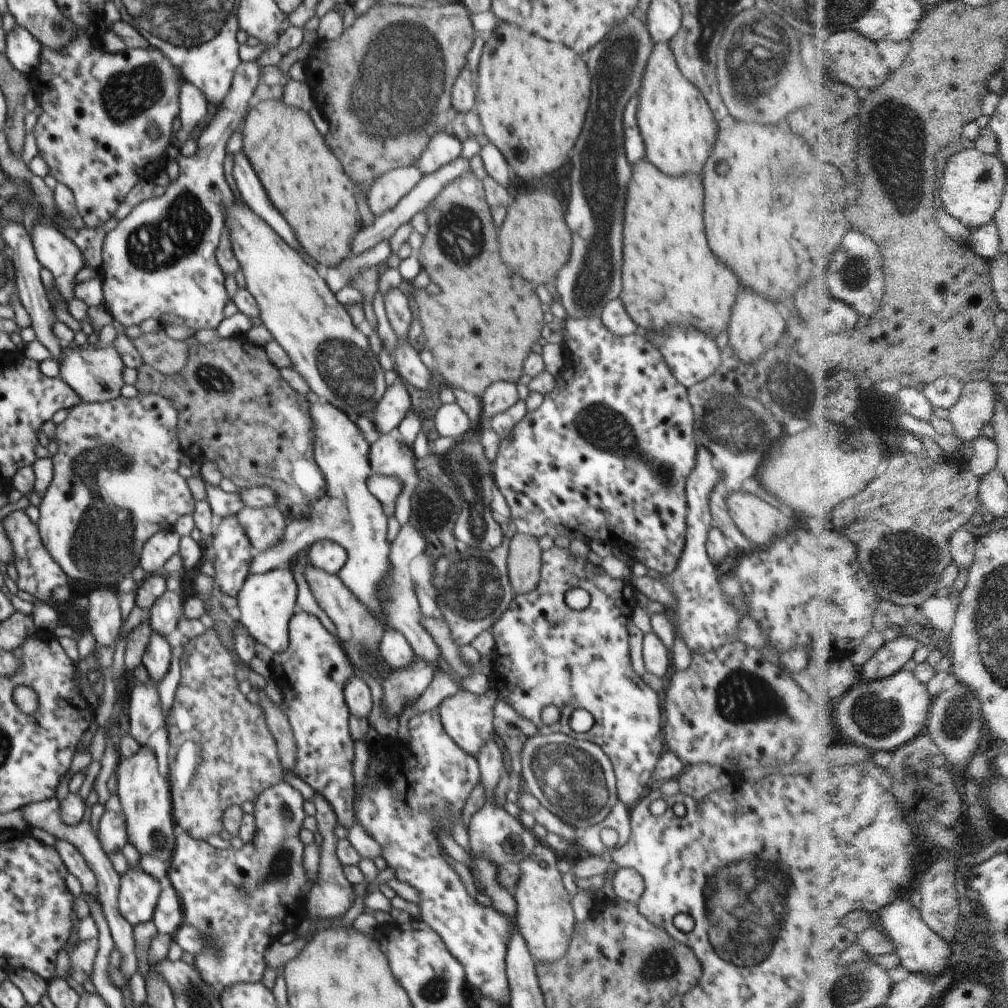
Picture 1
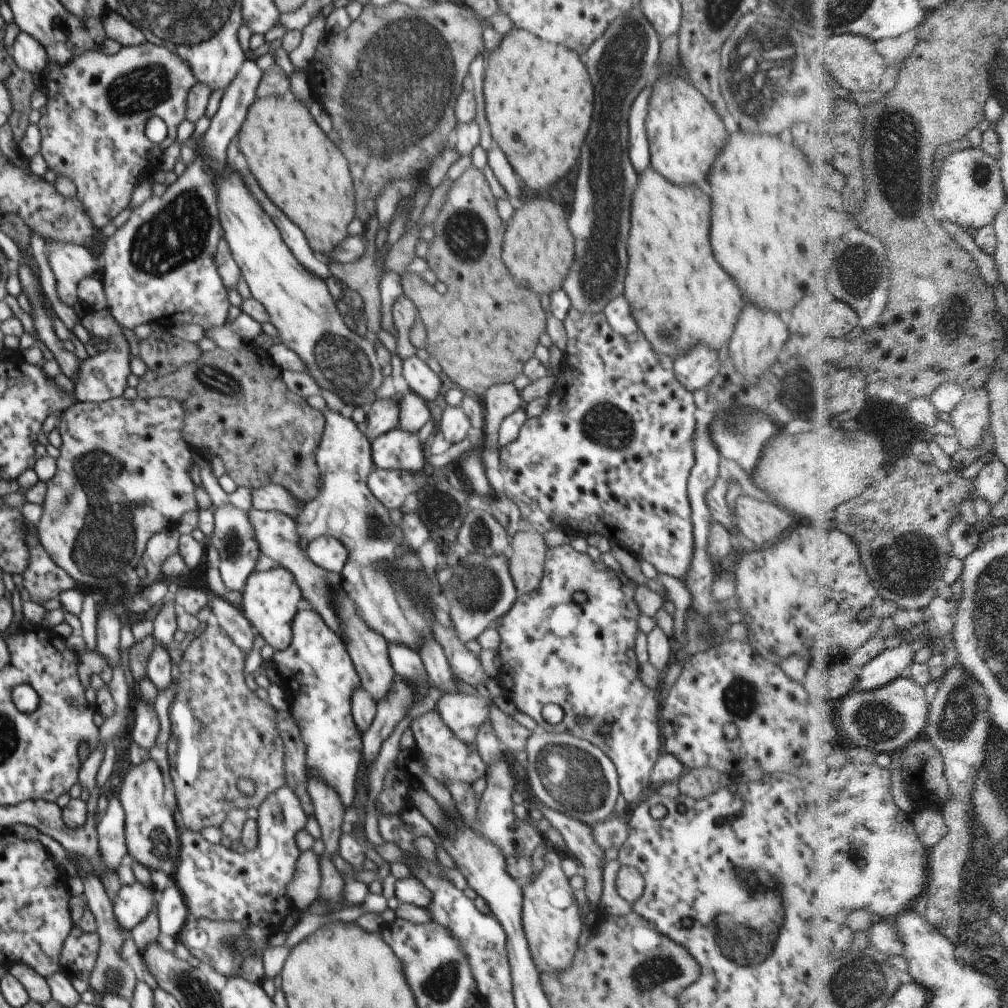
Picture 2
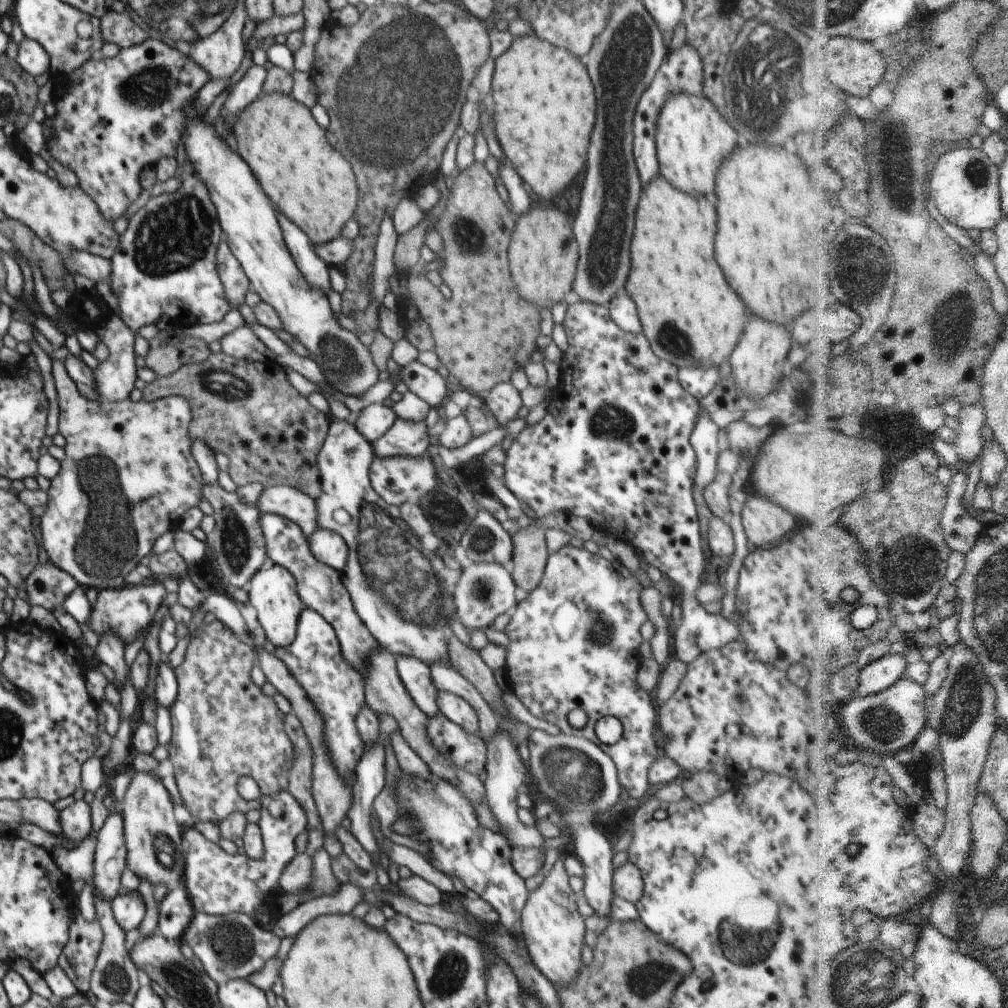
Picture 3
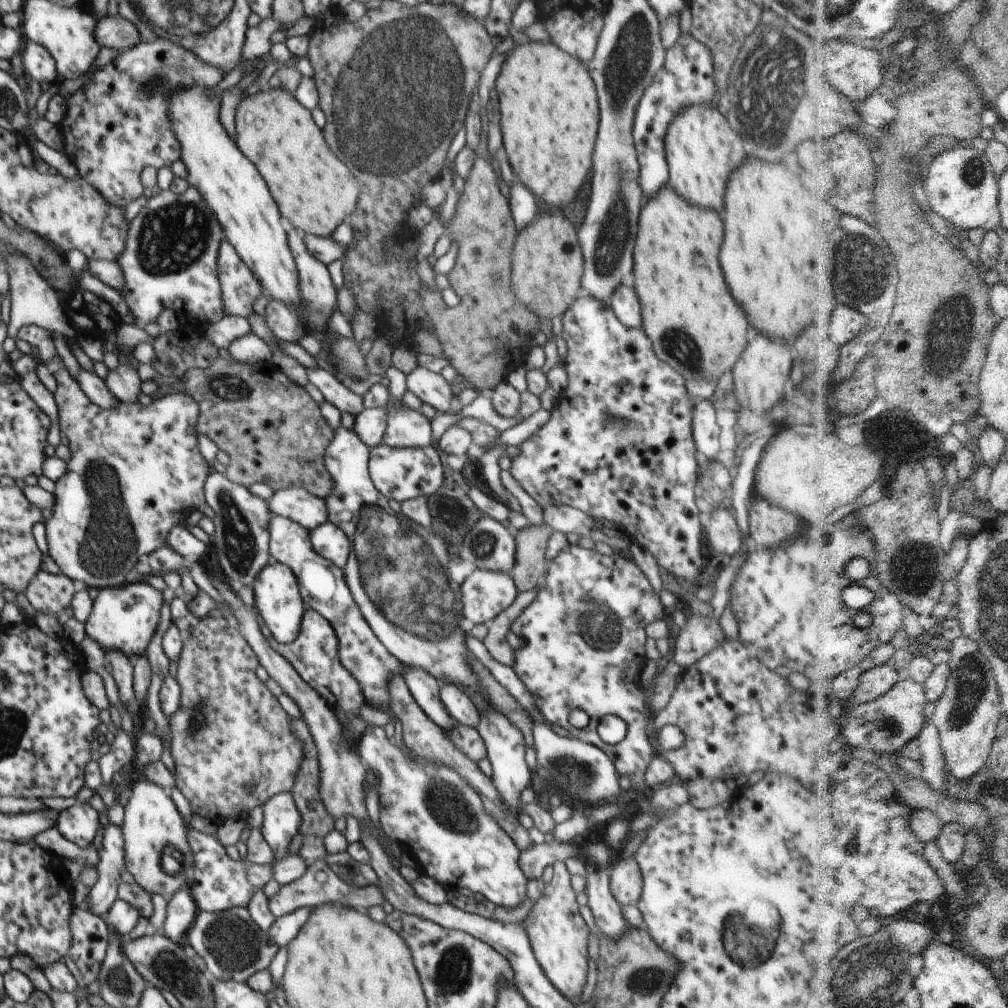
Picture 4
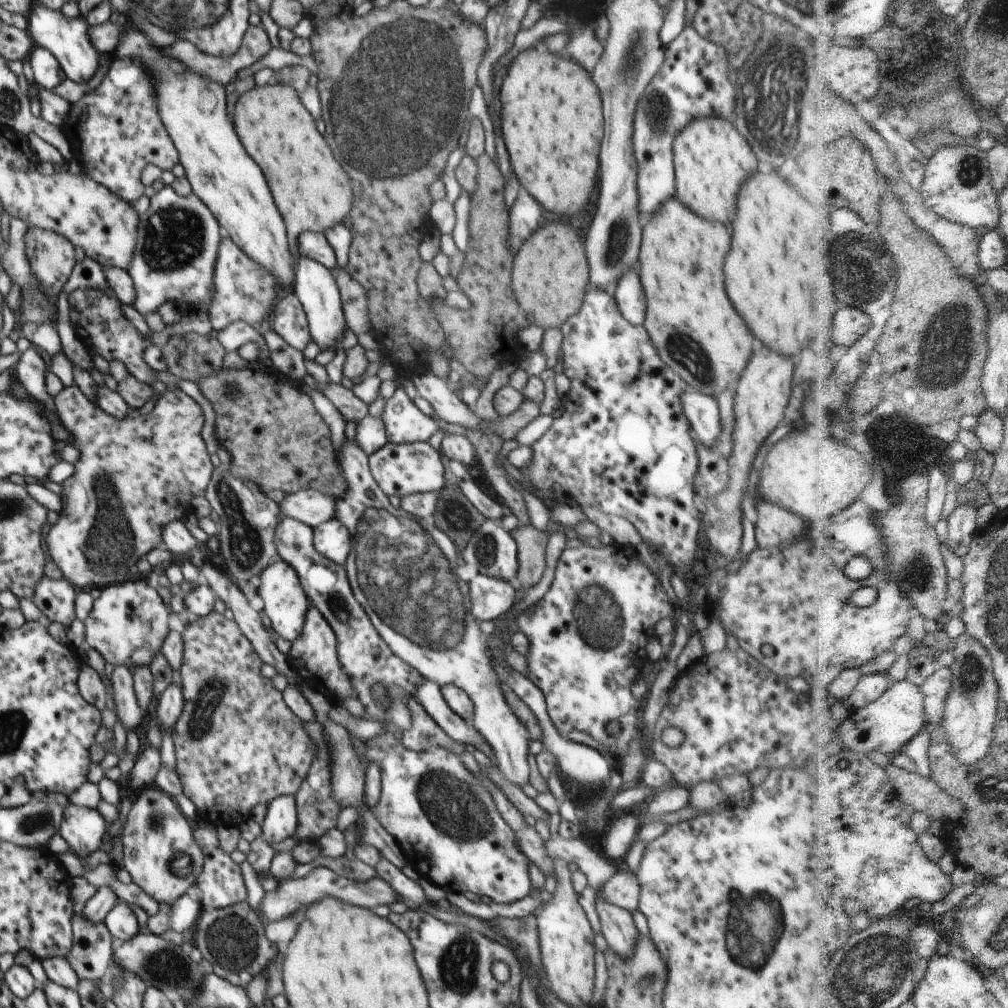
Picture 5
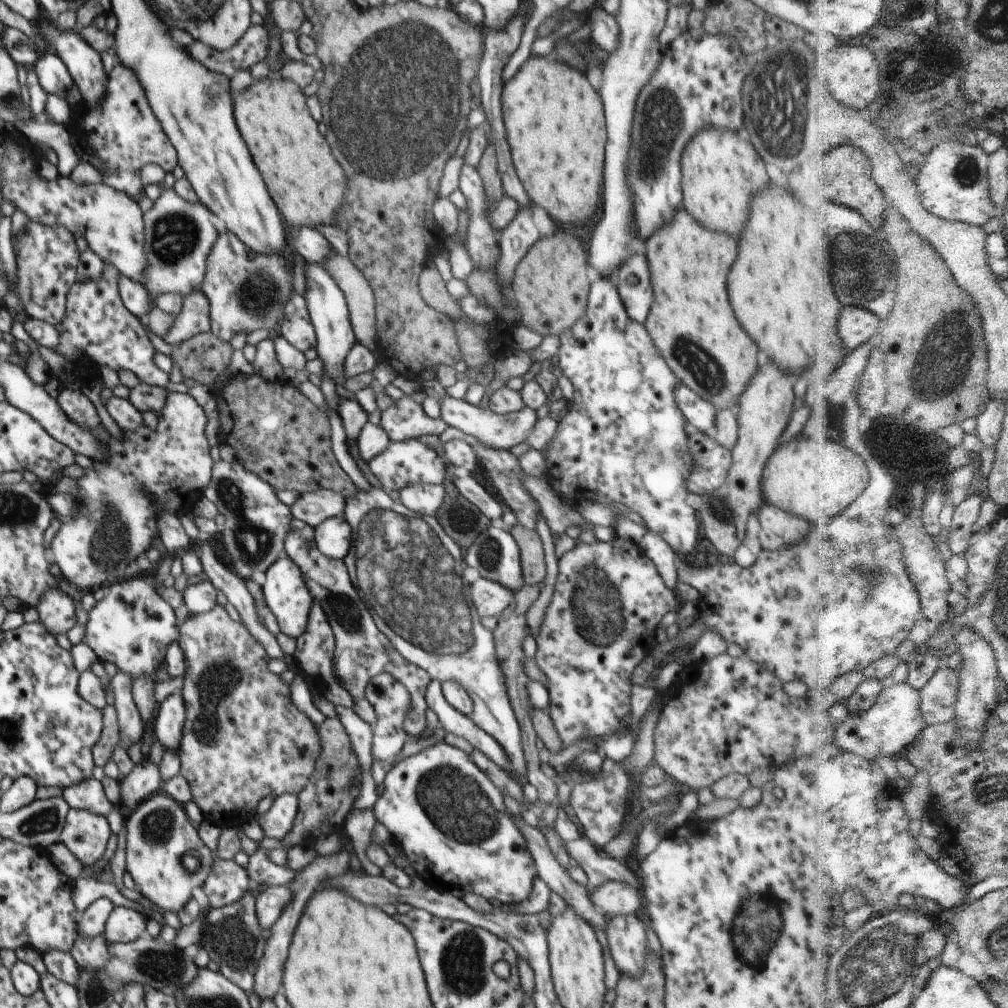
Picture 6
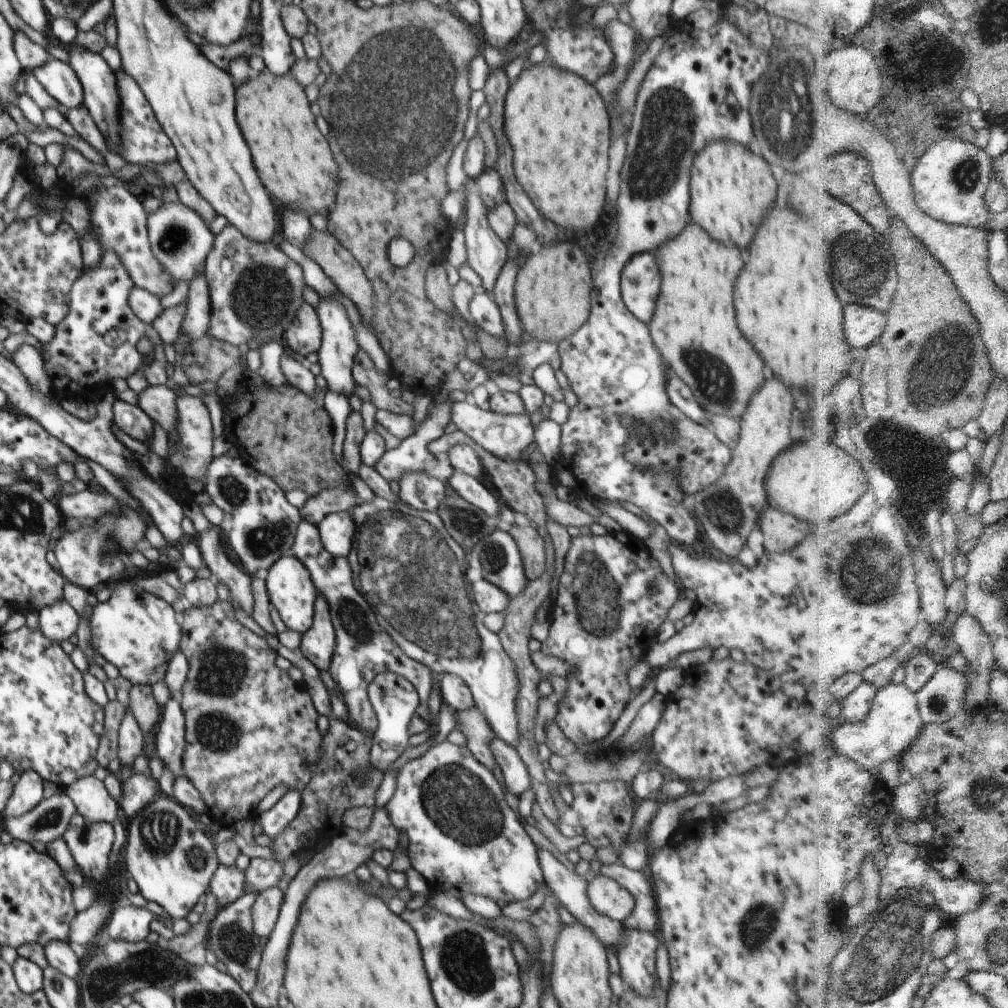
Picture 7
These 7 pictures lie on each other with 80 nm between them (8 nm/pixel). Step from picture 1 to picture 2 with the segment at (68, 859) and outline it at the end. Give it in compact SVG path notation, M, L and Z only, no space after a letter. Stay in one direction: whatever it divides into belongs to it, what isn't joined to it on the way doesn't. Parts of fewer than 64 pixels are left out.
M91 874L87 878L81 878L84 883L83 895L85 902L94 913L97 922L97 933L101 940L101 945L97 954L97 959L89 978L90 990L98 994L98 996L112 995L112 999L119 1002L129 1003L137 979L134 971L126 959L120 955L120 948L125 941L123 932L119 927L119 922L115 919L113 913L113 902L105 893L104 885L96 874Z

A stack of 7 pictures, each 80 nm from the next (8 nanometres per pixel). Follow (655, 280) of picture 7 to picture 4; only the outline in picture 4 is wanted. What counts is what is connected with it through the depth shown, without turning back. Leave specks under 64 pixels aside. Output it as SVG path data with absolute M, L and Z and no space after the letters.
M619 286L609 300L614 314L618 320L628 328L640 328L643 326L641 304L632 286Z

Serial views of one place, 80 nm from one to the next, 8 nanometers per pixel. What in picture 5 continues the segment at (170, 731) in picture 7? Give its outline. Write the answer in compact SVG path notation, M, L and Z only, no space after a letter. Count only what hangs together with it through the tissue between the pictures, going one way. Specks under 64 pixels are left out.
M172 683L166 690L161 692L158 706L156 706L155 717L155 722L159 729L172 732L181 717L184 705L183 690L180 686Z

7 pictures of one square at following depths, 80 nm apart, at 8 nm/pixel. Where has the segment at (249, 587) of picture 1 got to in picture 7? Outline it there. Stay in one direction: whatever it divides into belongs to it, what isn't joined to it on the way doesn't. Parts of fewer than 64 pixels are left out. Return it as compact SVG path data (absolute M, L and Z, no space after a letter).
M296 555L279 558L269 568L265 583L269 592L269 601L274 604L287 628L300 633L306 632L313 623L318 592L308 569L299 558Z

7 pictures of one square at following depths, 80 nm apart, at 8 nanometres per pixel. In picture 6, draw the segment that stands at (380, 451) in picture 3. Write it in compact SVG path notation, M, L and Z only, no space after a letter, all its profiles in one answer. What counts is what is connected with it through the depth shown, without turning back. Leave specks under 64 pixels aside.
M403 396L394 406L381 412L380 426L392 442L416 439L426 434L439 436L449 428L449 424L442 418L428 417L422 407L408 396Z

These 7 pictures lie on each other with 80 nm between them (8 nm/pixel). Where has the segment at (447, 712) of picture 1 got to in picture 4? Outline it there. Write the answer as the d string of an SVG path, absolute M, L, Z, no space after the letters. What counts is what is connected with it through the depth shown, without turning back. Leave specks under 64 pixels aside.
M442 683L439 695L446 710L458 721L459 725L475 728L480 712L468 695L456 685Z

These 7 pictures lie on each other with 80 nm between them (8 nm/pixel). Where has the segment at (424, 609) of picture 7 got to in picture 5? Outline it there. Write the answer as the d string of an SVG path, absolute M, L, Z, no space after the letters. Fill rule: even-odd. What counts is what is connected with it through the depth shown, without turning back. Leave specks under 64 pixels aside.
M348 440L344 443L342 450L339 453L335 452L335 457L339 462L340 468L342 469L343 475L347 480L347 491L342 497L334 497L337 500L337 511L335 512L335 516L346 528L349 530L351 534L352 550L350 550L350 554L346 557L346 562L344 567L346 569L346 577L349 578L349 583L351 584L351 589L355 594L356 600L363 606L366 611L367 617L370 618L374 628L378 631L378 634L384 639L384 642L392 649L394 654L397 654L404 662L407 662L408 665L413 666L421 675L423 675L429 681L437 682L440 686L444 683L455 684L458 688L461 688L471 699L474 705L474 718L472 719L473 726L476 727L480 734L486 739L486 742L490 744L492 747L493 753L495 754L495 758L493 762L499 766L503 777L506 777L506 781L512 781L514 784L520 785L521 787L524 784L529 782L530 776L530 767L529 767L529 748L528 742L530 740L529 733L527 732L527 728L520 722L519 718L515 715L515 712L510 708L510 705L507 703L507 700L503 695L503 685L501 684L500 677L498 673L495 671L493 667L493 658L491 657L492 650L489 647L489 638L480 630L479 621L477 618L470 612L472 608L472 602L470 602L470 588L469 583L463 581L462 579L456 578L456 569L459 564L462 562L460 558L460 553L458 552L456 546L452 544L452 540L442 532L442 530L438 530L436 528L434 517L430 518L430 520L420 520L418 516L414 516L414 514L410 514L410 512L406 512L403 508L395 508L390 505L390 500L388 499L388 495L380 488L380 485L374 480L374 477L371 475L371 470L369 467L369 456L358 446L356 442L352 443ZM412 533L424 533L424 536L427 540L427 552L421 552L417 550L414 546L408 546L404 543L406 539L410 537ZM435 545L435 548L432 548L432 552L434 550L438 550L440 558L434 558L434 554L432 556L428 556L430 552L429 546Z

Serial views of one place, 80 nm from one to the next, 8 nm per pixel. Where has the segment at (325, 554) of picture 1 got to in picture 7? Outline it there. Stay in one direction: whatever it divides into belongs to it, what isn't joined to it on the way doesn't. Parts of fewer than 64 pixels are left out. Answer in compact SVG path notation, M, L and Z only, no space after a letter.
M349 511L330 513L317 524L324 548L335 557L347 558L357 528Z

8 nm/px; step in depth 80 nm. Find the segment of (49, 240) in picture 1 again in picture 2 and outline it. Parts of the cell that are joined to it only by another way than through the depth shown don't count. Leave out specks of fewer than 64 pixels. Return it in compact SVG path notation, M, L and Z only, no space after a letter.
M60 241L46 243L46 255L56 280L56 296L66 306L74 307L78 300L76 285L85 276L99 272L99 260L86 247Z

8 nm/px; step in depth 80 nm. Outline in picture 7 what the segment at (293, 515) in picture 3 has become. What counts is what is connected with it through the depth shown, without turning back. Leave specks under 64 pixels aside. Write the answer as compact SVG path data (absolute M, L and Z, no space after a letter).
M324 489L317 495L310 496L306 505L301 508L300 514L304 521L317 525L326 518L327 514L352 511L360 504L360 498L355 490L343 489Z

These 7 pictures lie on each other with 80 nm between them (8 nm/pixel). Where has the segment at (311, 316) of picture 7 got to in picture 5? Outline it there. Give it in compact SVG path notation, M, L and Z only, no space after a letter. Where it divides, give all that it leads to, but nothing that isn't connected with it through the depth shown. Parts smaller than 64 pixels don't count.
M294 293L274 304L271 322L272 329L298 350L304 351L308 342L312 341L303 304Z

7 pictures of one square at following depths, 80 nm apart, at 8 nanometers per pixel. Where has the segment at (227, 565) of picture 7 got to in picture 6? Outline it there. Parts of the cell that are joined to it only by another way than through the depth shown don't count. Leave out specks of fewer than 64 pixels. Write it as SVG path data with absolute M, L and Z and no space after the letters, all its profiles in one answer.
M203 537L200 541L202 549L201 560L203 571L208 576L208 580L218 589L223 592L228 599L228 602L234 606L241 617L240 622L250 631L250 634L266 649L269 658L279 658L283 660L285 655L280 647L277 638L270 633L262 624L257 614L256 604L252 594L246 587L244 580L234 570L228 569L216 553L212 545L207 541L207 537Z

